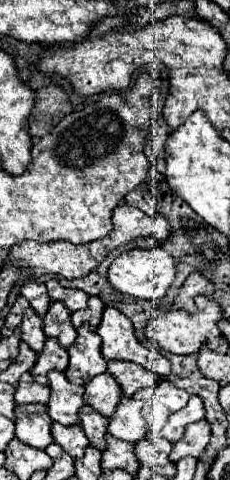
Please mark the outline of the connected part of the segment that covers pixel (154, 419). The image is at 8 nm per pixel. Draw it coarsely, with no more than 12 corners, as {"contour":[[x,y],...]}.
{"contour":[[168,380],[129,398],[146,404],[145,438],[162,438],[170,414],[186,406],[190,394]]}

